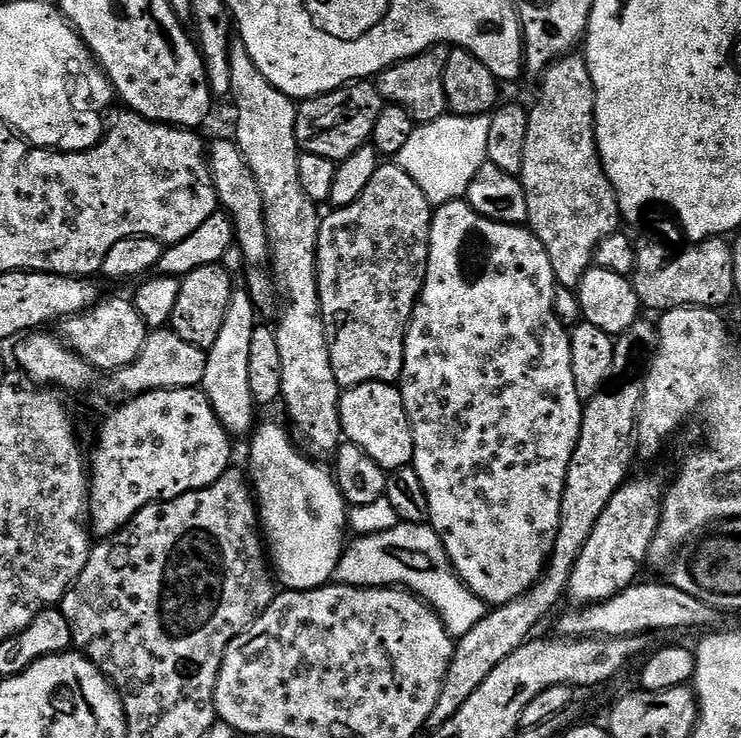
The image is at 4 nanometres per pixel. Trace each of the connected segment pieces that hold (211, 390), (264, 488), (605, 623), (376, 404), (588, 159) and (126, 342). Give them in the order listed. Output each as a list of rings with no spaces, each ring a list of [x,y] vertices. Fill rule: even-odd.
[[[247,290],[233,291],[226,310],[226,322],[222,322],[222,330],[218,330],[214,346],[207,349],[206,378],[202,391],[214,414],[218,414],[218,422],[222,422],[232,438],[247,437],[257,423],[255,412],[258,412],[258,406],[250,394],[250,341],[257,326],[258,313],[250,294]]]
[[[283,423],[262,424],[250,436],[252,445],[248,448],[247,471],[250,473],[250,484],[258,505],[262,536],[270,549],[270,560],[274,565],[275,575],[281,585],[284,583],[285,589],[293,592],[309,592],[312,588],[323,588],[335,577],[340,554],[346,547],[344,532],[346,533],[348,528],[349,505],[344,495],[340,493],[333,473],[329,469],[327,472],[323,463],[305,456],[300,451],[289,429]]]
[[[637,582],[626,590],[614,594],[614,598],[603,600],[601,604],[576,606],[560,621],[556,628],[561,637],[579,638],[582,636],[644,636],[648,632],[672,632],[675,628],[711,629],[718,616],[717,609],[706,602],[678,590],[670,582],[664,584],[643,584]]]
[[[363,384],[347,389],[340,398],[340,431],[349,444],[357,444],[387,473],[409,467],[414,458],[412,423],[396,384]]]
[[[583,55],[556,60],[541,80],[540,97],[528,113],[526,154],[518,175],[526,190],[527,227],[542,242],[557,285],[576,290],[593,267],[598,242],[618,231],[622,217],[596,145],[596,91]]]
[[[101,299],[91,308],[76,316],[69,316],[63,321],[62,339],[74,352],[80,353],[93,369],[100,368],[105,374],[111,374],[118,368],[130,366],[138,354],[142,354],[142,346],[146,342],[150,329],[144,325],[138,314],[135,303],[128,300]]]

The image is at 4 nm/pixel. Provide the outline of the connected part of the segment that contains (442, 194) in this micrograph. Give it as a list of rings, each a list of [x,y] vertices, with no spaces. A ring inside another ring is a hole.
[[[445,114],[429,124],[422,124],[416,127],[414,134],[410,134],[410,142],[402,146],[400,153],[394,157],[395,163],[400,165],[418,186],[426,194],[428,201],[433,206],[448,204],[452,200],[465,199],[470,190],[470,182],[474,182],[474,174],[486,163],[488,159],[488,139],[490,138],[491,115],[486,116],[454,116]]]

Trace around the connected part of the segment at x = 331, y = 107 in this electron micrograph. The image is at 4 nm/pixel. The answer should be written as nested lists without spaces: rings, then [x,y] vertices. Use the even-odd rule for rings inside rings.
[[[353,82],[303,101],[296,110],[296,144],[301,152],[342,161],[371,141],[374,122],[378,122],[385,103],[372,82]]]

